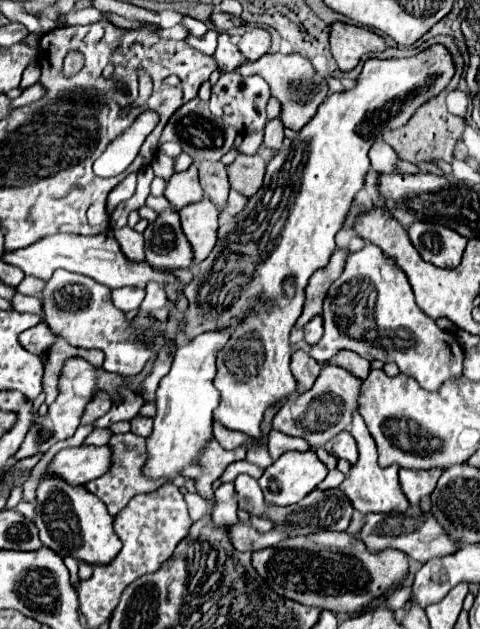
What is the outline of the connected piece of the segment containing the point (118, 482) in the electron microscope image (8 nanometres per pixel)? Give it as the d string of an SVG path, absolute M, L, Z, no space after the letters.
M126 432L126 434L114 434L110 438L110 448L112 448L112 468L110 472L106 472L106 476L90 480L86 484L86 488L96 494L100 500L104 500L108 512L112 516L116 516L130 498L134 498L136 494L142 492L152 492L154 488L162 486L162 484L154 484L154 480L146 480L146 476L142 476L142 464L146 462L146 442L142 436L134 434L134 432Z

